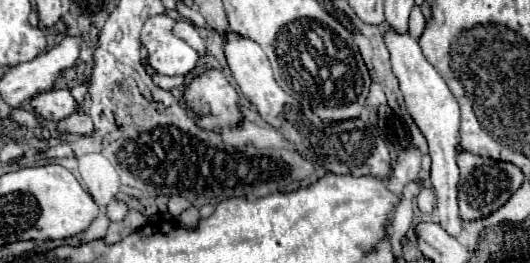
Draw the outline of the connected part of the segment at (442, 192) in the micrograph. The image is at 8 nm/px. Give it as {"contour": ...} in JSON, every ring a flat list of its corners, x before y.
{"contour":[[388,29,384,33,384,43,390,53,390,63,392,63,392,73,400,81,400,91,404,95,406,111,412,115,420,131,424,133,428,147,430,147,430,157,432,157,432,187,436,191,436,219,438,223,450,233,458,235,462,231,462,221,458,217,458,165,456,165,456,155,458,155,458,123,460,123,460,109,456,99,452,97,448,85,444,79,436,73,436,69,426,61,422,55,422,49,418,41,410,33,398,33,394,29]]}

